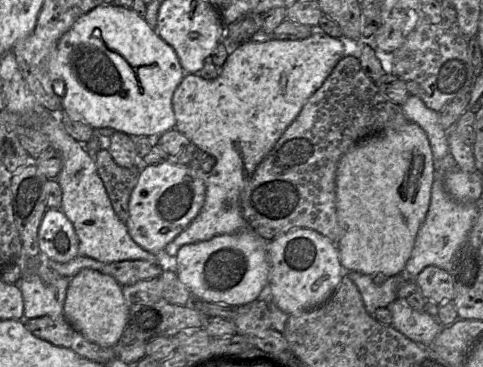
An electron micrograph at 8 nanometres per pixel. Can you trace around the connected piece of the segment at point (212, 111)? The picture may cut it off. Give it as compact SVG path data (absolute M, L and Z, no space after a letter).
M321 29L304 39L246 41L228 55L217 78L208 80L195 74L184 75L172 97L175 129L199 149L214 156L216 164L205 180L205 201L200 212L183 232L166 245L164 251L168 255L177 256L183 245L250 228L243 217L240 204L240 196L247 181L298 116L308 99L322 86L339 60L347 56L344 49L340 38L331 37Z

